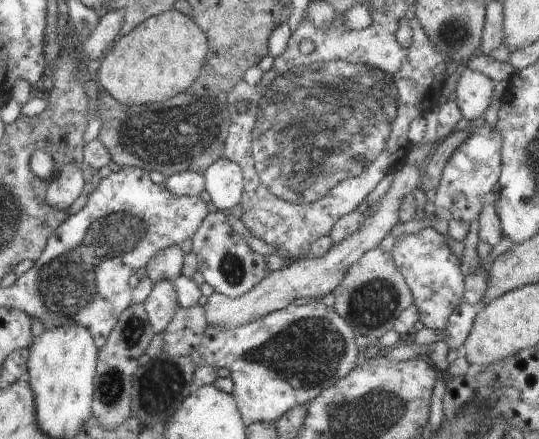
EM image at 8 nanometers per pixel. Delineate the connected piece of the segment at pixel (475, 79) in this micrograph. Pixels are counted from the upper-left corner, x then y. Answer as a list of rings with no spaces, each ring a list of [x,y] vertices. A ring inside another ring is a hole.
[[[466,66],[459,75],[452,98],[463,118],[472,121],[484,118],[493,99],[494,90],[495,83],[491,78]]]

